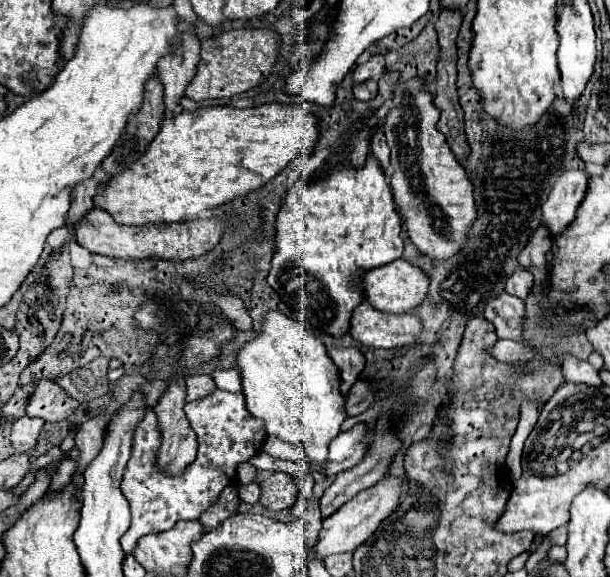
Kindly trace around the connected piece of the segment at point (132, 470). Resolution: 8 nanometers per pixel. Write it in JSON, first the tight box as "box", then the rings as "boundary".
{"box":[122,390,266,554],"boundary":[[[214,390],[210,396],[186,404],[188,420],[198,436],[198,456],[186,466],[178,476],[166,474],[158,464],[158,448],[162,446],[162,432],[158,428],[158,418],[154,410],[144,408],[144,416],[138,422],[132,434],[132,456],[122,478],[122,492],[132,510],[132,524],[122,536],[124,554],[132,554],[138,538],[158,530],[170,530],[178,520],[196,520],[216,504],[222,490],[230,484],[236,484],[238,466],[250,462],[262,450],[266,440],[264,422],[250,416],[244,406],[242,394],[232,394],[226,390]]]}

